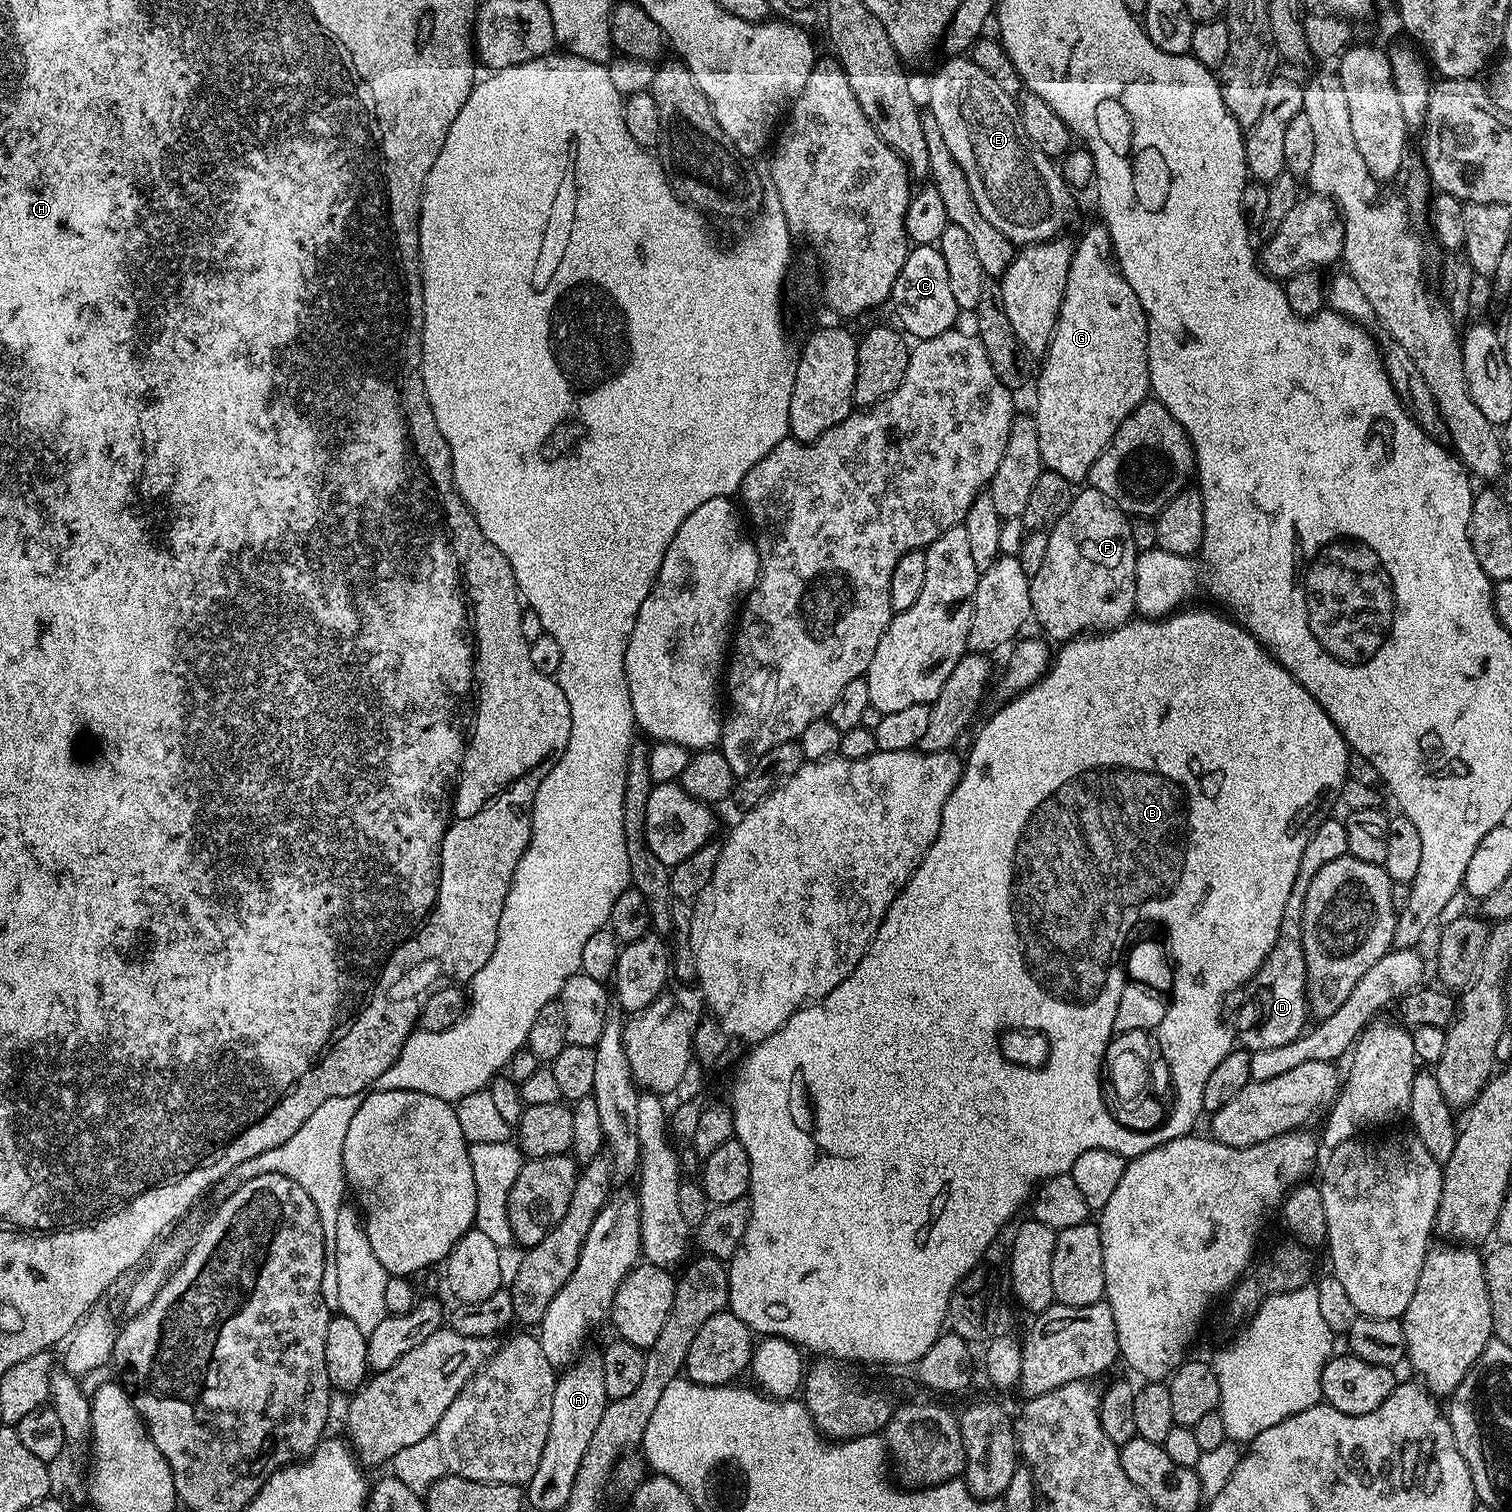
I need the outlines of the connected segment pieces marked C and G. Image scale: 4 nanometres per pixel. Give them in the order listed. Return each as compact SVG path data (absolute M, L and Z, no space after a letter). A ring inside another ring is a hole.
M930 244L915 245L906 258L906 266L902 266L902 274L894 282L894 290L890 297L891 307L896 307L899 327L909 337L916 340L934 338L943 332L953 331L956 315L962 309L954 302L954 294L950 291L950 273L946 270L946 258L942 258L939 247Z
M1096 222L1074 244L1070 274L1066 278L1066 294L1062 298L1056 329L1048 350L1042 357L1044 365L1036 380L1036 409L1038 450L1047 471L1062 474L1073 482L1087 481L1090 466L1106 450L1118 426L1126 422L1135 408L1150 396L1148 373L1148 319L1138 302L1138 294L1126 282L1115 263L1112 239L1103 223Z

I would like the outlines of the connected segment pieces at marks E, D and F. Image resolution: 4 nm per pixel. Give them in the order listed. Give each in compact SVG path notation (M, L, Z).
M948 58L943 62L945 64L933 74L932 81L928 84L927 111L938 122L938 130L942 130L942 138L946 138L946 146L950 146L950 154L954 154L954 162L958 162L962 166L962 170L966 174L966 182L974 194L974 202L978 202L978 210L982 210L982 218L986 218L986 222L990 222L990 226L994 226L994 230L1002 230L1002 234L1006 234L1006 238L1017 246L1040 244L1043 240L1055 240L1065 231L1064 227L1072 220L1072 196L1074 196L1074 192L1073 189L1069 188L1068 183L1061 178L1059 167L1054 163L1053 157L1042 154L1042 150L1038 150L1038 146L1034 146L1034 142L1030 142L1030 138L1020 121L1017 101L1010 94L1006 94L998 86L998 82L994 78L990 78L981 66L975 64L970 58Z
M1343 819L1324 820L1317 826L1316 833L1308 836L1302 862L1298 866L1298 878L1294 878L1294 890L1290 890L1286 910L1282 910L1282 926L1278 930L1276 944L1256 971L1254 983L1251 985L1252 997L1248 1000L1249 1012L1240 1024L1239 1043L1251 1053L1286 1046L1305 1031L1304 1023L1310 1020L1308 975L1306 958L1302 950L1302 910L1306 906L1306 890L1310 890L1314 874L1318 874L1318 870L1322 870L1326 862L1334 862L1334 858L1347 855L1346 826Z
M1084 486L1075 493L1058 526L1050 534L1046 559L1038 574L1030 577L1032 616L1040 623L1043 635L1049 641L1067 642L1097 630L1121 628L1133 619L1136 612L1136 558L1137 550L1132 537L1132 525L1125 512L1097 488Z

